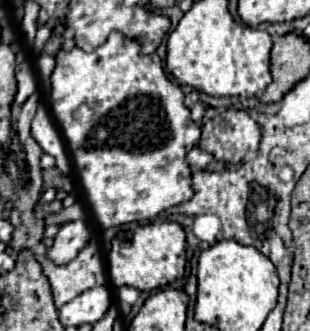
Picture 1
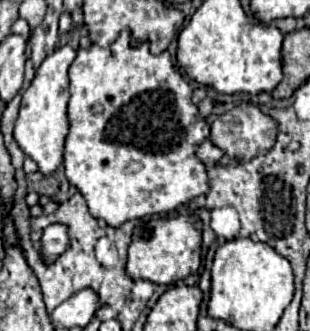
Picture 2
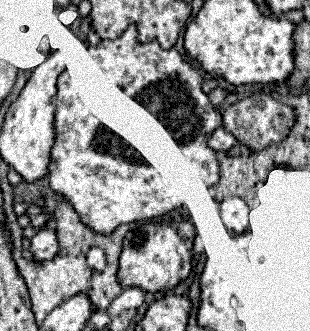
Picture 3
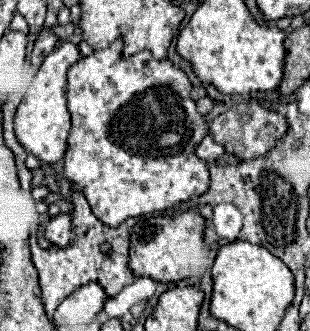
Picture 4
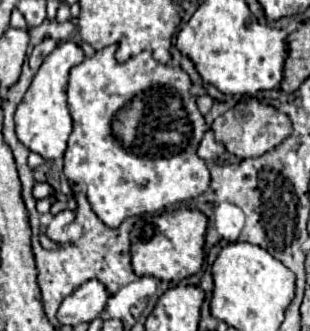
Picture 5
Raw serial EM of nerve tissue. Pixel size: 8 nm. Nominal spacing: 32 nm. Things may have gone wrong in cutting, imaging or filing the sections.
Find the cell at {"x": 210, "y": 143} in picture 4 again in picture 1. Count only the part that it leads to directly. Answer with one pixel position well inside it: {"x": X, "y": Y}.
{"x": 198, "y": 160}

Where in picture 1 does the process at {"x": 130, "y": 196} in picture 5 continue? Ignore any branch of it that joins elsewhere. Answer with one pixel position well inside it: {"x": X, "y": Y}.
{"x": 119, "y": 145}

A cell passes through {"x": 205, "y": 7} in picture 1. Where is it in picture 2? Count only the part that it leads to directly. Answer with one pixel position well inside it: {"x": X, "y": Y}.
{"x": 220, "y": 48}

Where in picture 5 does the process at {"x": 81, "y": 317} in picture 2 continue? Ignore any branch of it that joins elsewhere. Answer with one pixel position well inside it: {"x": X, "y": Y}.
{"x": 85, "y": 305}

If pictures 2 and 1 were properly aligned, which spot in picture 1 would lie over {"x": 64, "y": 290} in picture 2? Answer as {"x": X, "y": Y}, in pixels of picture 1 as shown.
{"x": 77, "y": 286}

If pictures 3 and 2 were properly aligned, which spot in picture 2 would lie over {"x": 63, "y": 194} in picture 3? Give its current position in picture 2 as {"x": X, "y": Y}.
{"x": 76, "y": 183}

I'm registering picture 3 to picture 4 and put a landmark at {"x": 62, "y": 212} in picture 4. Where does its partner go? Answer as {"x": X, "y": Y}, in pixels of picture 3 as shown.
{"x": 49, "y": 223}

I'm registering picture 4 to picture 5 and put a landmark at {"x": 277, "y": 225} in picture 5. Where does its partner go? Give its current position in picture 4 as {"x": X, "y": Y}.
{"x": 277, "y": 225}

